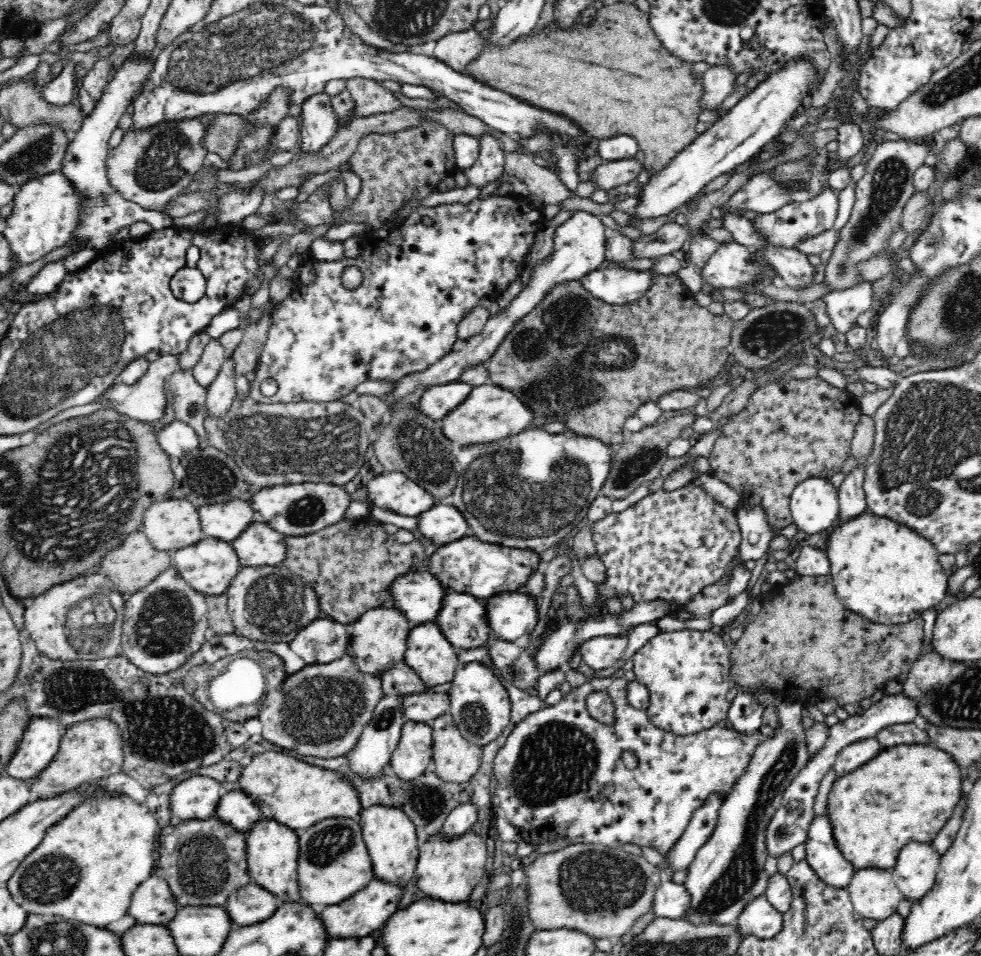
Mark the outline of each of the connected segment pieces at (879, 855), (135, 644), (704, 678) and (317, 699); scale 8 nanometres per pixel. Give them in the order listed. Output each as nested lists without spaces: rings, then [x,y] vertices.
[[[900,744],[887,747],[858,768],[836,776],[828,796],[826,815],[840,852],[856,869],[892,870],[900,848],[908,844],[908,840],[932,842],[940,832],[962,796],[963,773],[953,756],[942,749],[922,744]]]
[[[174,566],[162,572],[152,584],[148,584],[128,600],[124,600],[124,608],[126,620],[122,626],[120,654],[128,656],[132,665],[136,665],[136,668],[148,674],[161,676],[168,675],[174,670],[178,671],[204,646],[210,634],[206,616],[208,610],[206,595],[190,586]]]
[[[682,629],[661,632],[634,653],[632,679],[651,691],[651,706],[646,712],[655,726],[674,735],[689,736],[727,718],[732,700],[740,694],[730,676],[728,645],[720,632]]]
[[[352,656],[341,657],[329,664],[307,664],[296,674],[286,677],[281,690],[270,690],[265,696],[260,710],[260,721],[264,725],[262,736],[282,750],[296,750],[298,754],[325,759],[346,755],[359,744],[364,728],[371,722],[384,694],[381,676],[363,672]]]

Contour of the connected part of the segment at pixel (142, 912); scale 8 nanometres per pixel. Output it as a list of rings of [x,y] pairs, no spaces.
[[[152,876],[140,884],[140,892],[132,898],[132,908],[128,914],[132,914],[136,922],[142,925],[168,925],[181,907],[168,882]]]

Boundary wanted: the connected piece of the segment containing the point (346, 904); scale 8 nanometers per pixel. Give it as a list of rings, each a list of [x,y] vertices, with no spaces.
[[[375,877],[366,888],[356,892],[354,896],[332,906],[320,908],[320,915],[324,919],[324,927],[333,938],[348,938],[369,935],[372,930],[381,930],[384,924],[391,920],[392,914],[396,914],[400,909],[400,902],[404,898],[404,886],[388,881],[384,877]]]

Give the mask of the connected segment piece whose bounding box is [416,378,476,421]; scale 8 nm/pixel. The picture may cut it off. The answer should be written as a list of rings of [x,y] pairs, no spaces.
[[[458,378],[446,384],[432,385],[427,388],[416,404],[416,409],[422,409],[428,417],[439,421],[454,412],[476,386]]]

